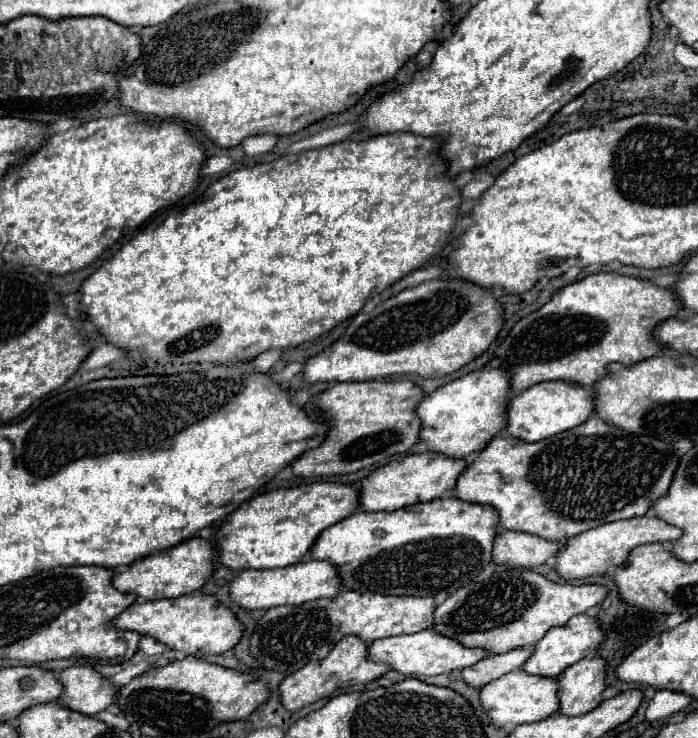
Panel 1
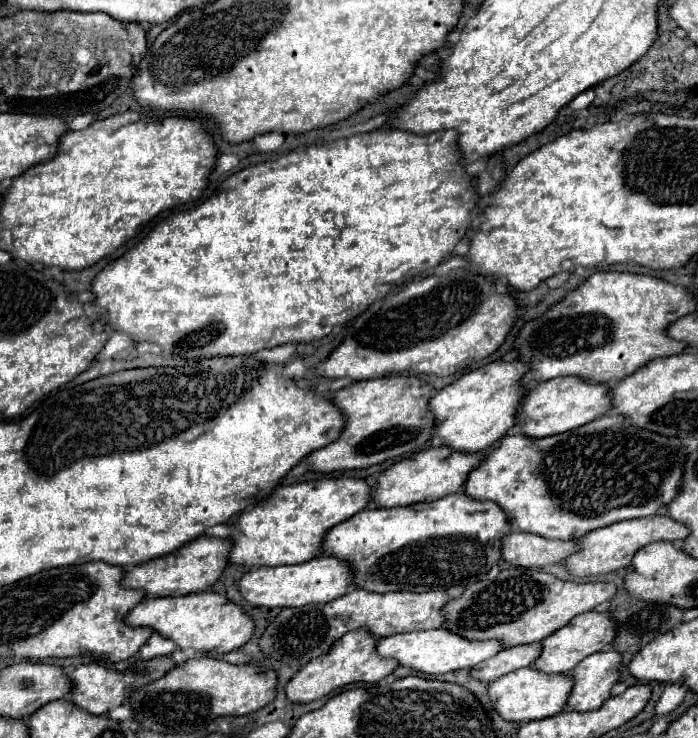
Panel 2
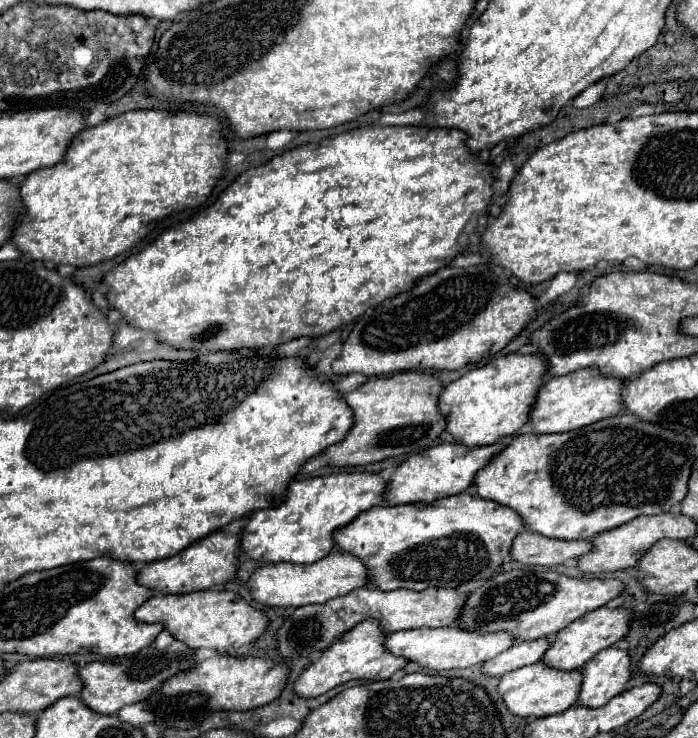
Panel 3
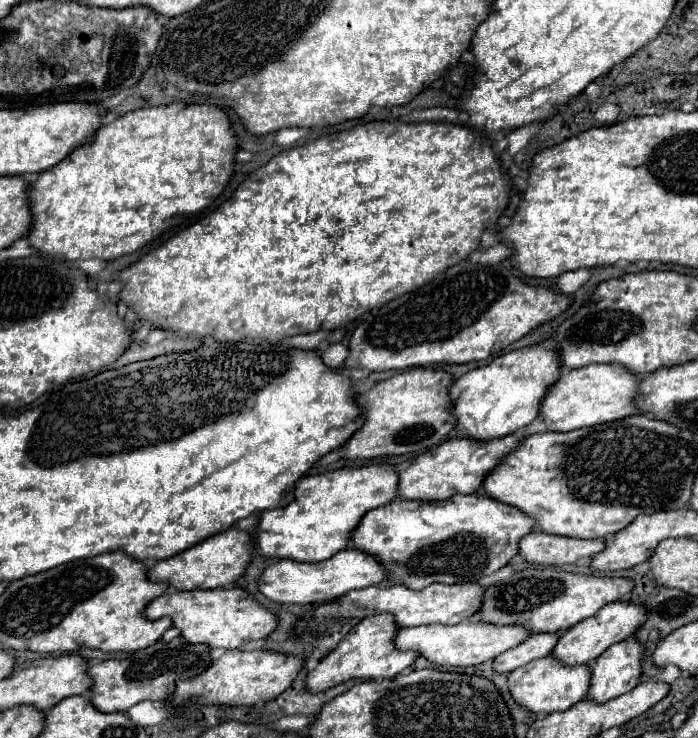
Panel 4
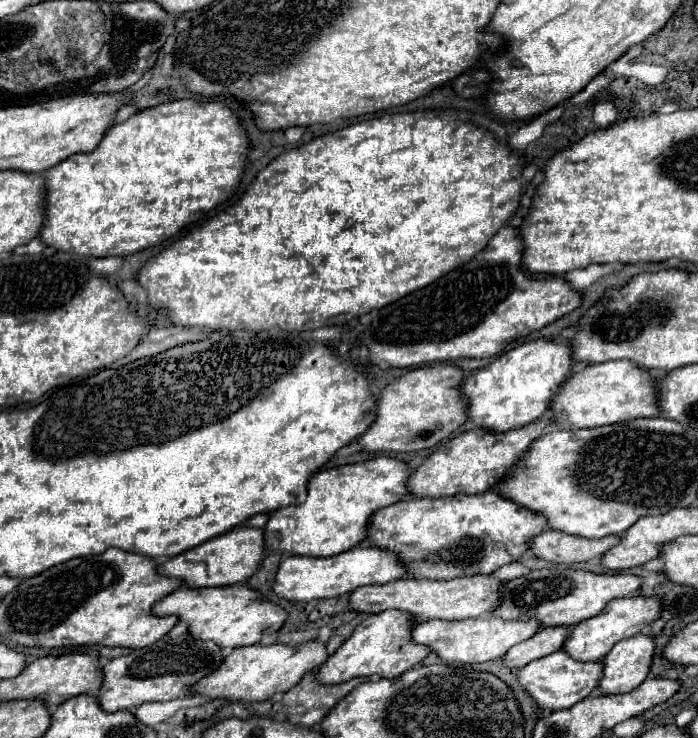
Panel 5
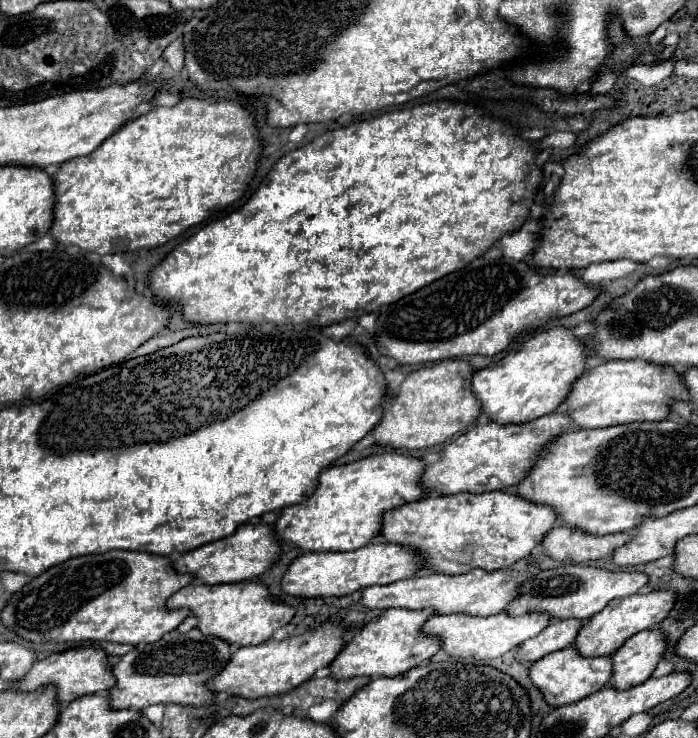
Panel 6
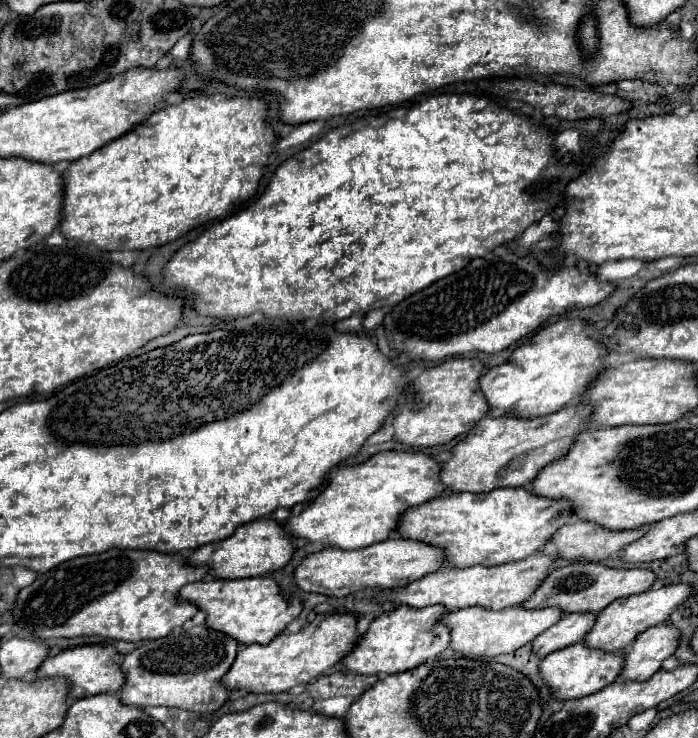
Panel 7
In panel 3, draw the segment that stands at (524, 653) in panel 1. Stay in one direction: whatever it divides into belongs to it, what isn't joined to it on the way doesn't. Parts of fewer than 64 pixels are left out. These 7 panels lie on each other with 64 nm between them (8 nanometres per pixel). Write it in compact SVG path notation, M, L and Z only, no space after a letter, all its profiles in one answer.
M538 638L538 640L530 640L530 642L518 640L512 648L508 648L506 652L498 654L492 660L488 660L484 664L484 672L490 676L504 676L506 672L512 672L516 668L534 664L544 656L548 646L550 646L548 638Z

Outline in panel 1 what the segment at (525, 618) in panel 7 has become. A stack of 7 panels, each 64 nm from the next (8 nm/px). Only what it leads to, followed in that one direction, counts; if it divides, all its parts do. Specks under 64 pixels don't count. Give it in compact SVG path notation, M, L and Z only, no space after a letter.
M424 630L424 632L416 632L416 634L408 634L408 636L392 636L388 640L380 638L380 640L370 644L370 658L374 662L390 664L394 670L402 672L404 676L446 674L446 672L452 672L452 670L462 670L466 666L472 666L486 656L488 656L488 650L466 648L458 640L452 640L448 636L440 636L434 630Z

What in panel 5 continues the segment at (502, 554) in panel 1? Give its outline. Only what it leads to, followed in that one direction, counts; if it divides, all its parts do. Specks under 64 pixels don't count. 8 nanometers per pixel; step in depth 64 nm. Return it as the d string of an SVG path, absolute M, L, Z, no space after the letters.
M544 530L540 536L532 540L532 552L548 562L576 564L576 562L592 560L596 556L604 556L604 552L616 546L618 540L620 536L604 536L598 540L588 540L566 532Z

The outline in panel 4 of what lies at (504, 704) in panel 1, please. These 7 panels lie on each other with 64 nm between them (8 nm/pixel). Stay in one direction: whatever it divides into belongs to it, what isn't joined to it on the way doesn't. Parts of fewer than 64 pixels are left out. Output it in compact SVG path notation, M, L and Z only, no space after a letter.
M544 656L540 660L528 662L522 668L512 670L508 674L508 684L510 684L510 692L512 692L514 700L520 706L524 706L536 714L540 714L540 712L550 714L550 712L566 710L588 696L590 666L566 666L560 660L556 660L554 656L548 656L548 658Z

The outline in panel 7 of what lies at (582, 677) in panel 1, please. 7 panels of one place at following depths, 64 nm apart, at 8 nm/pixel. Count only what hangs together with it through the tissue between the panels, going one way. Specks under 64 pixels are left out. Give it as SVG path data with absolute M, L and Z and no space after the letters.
M670 624L648 628L626 652L626 664L620 674L620 680L642 682L652 678L660 670L662 662L676 652L678 642L680 630Z

